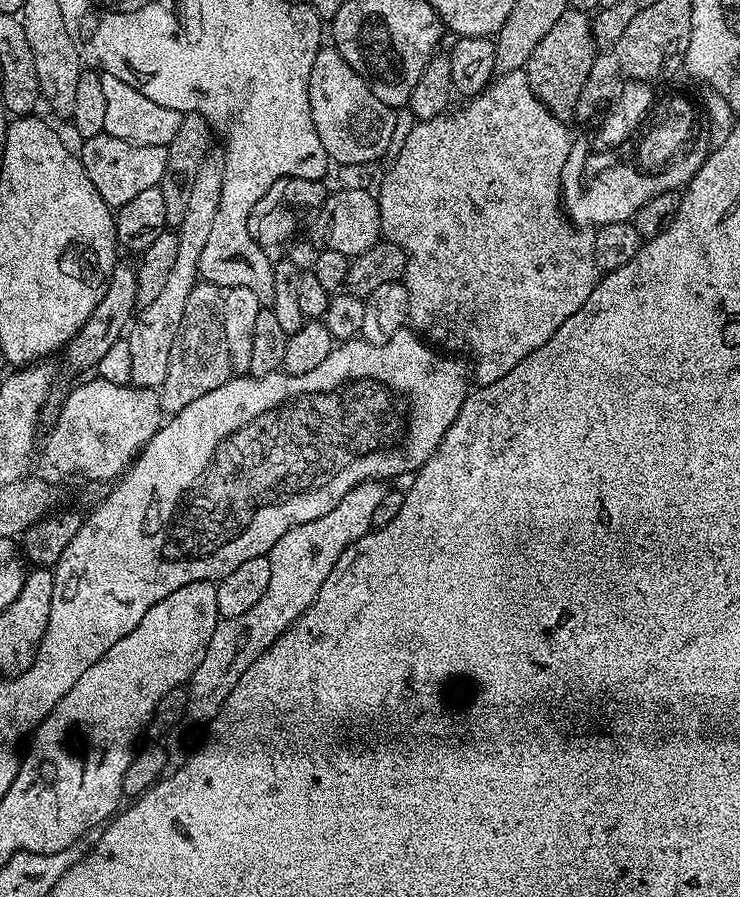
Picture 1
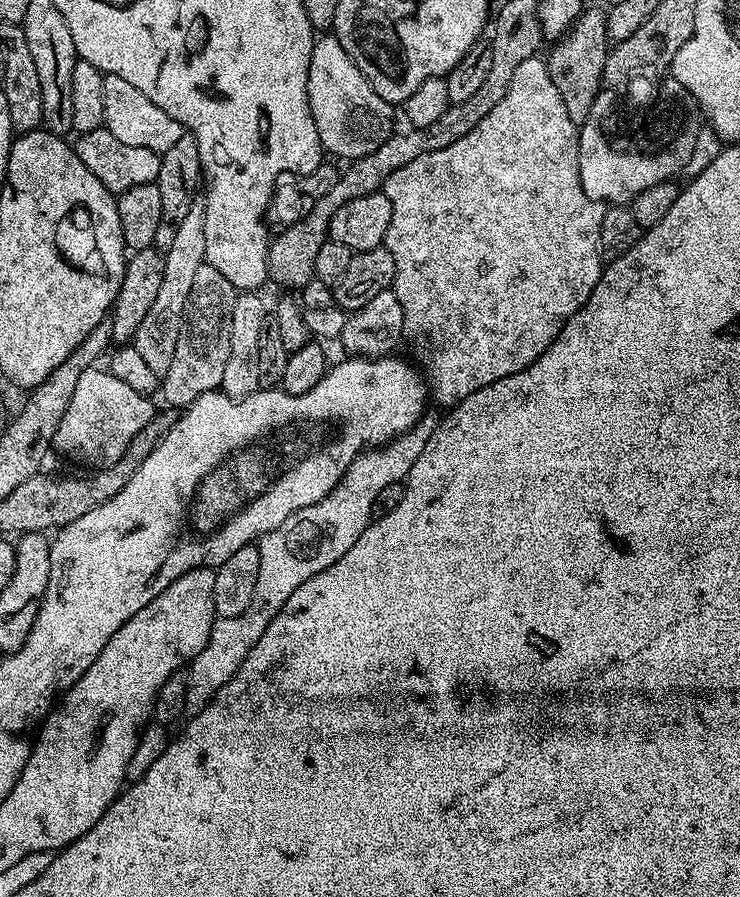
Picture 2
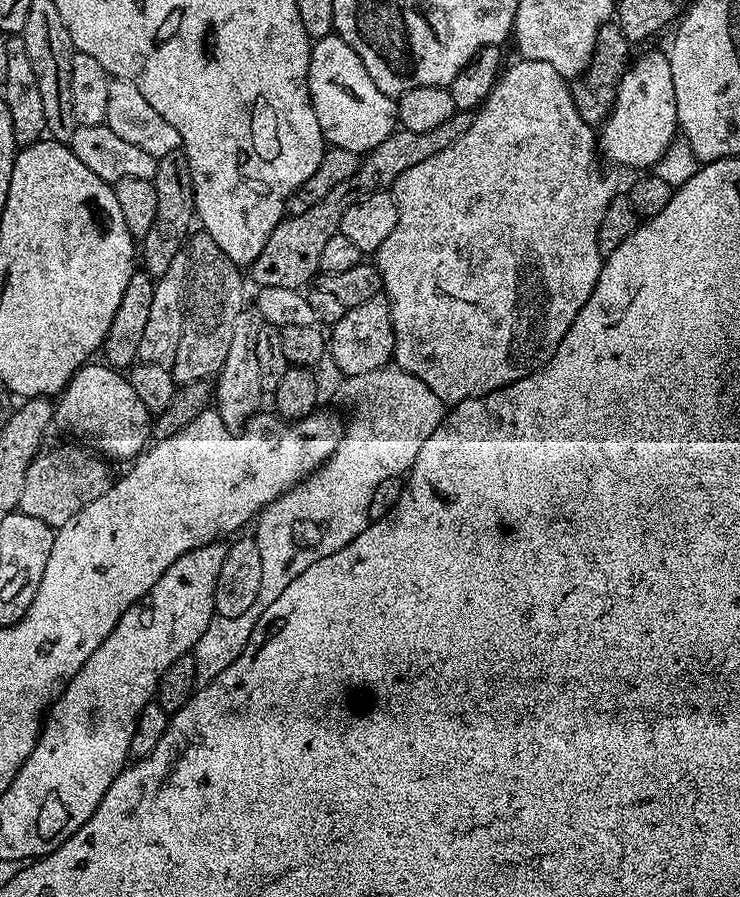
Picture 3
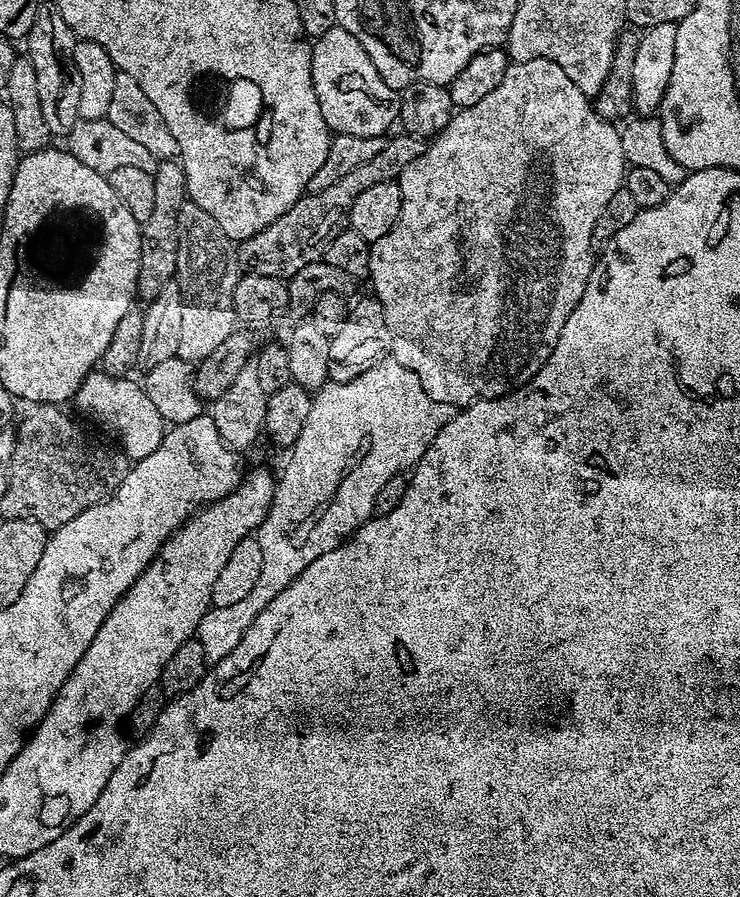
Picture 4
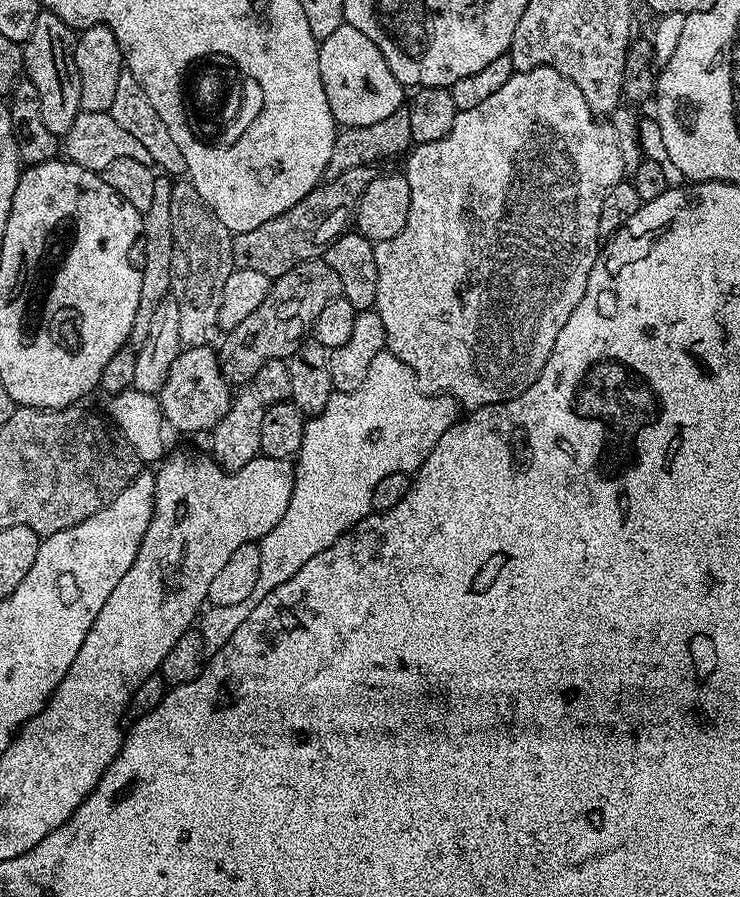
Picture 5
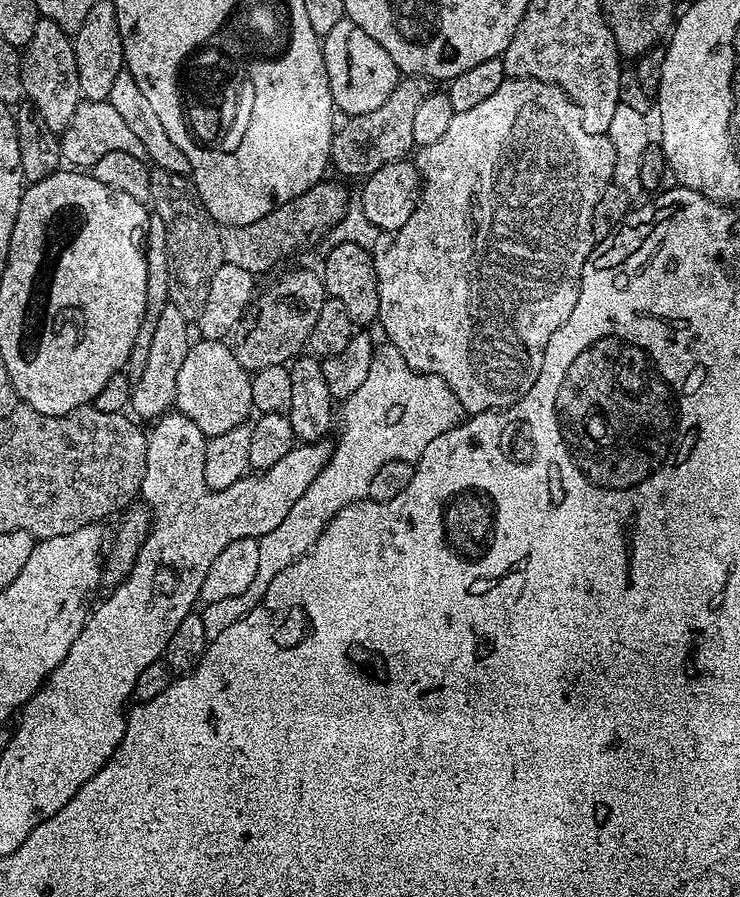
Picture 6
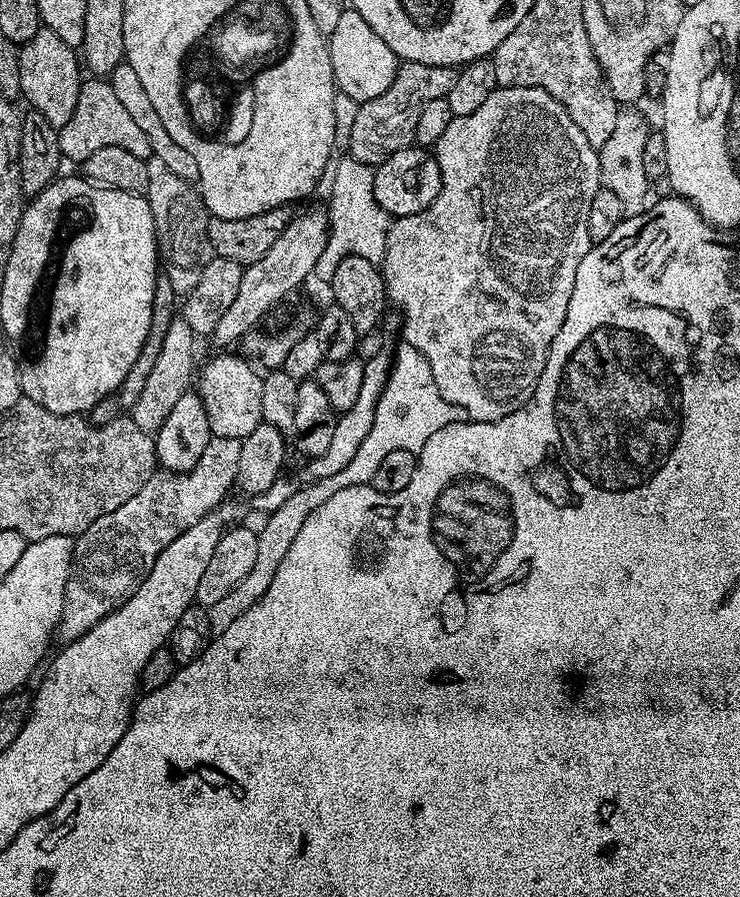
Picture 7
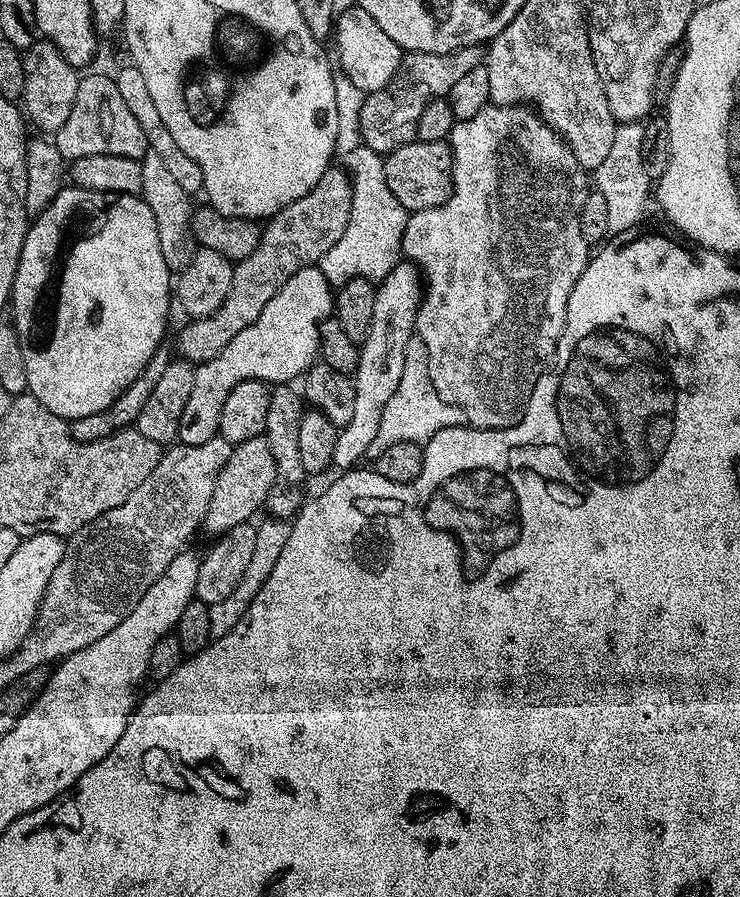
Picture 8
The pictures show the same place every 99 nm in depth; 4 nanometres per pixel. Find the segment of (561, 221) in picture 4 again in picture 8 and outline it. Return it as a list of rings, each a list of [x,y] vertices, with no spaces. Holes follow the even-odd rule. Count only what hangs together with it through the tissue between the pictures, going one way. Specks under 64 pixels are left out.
[[[489,102],[482,110],[478,110],[478,114],[474,114],[474,118],[457,120],[446,143],[452,150],[452,192],[446,202],[442,202],[442,206],[411,213],[402,234],[400,251],[403,259],[415,264],[426,281],[422,288],[420,309],[416,312],[415,335],[426,342],[430,382],[442,402],[456,409],[463,419],[465,416],[468,419],[465,421],[471,427],[509,428],[524,417],[538,378],[548,371],[566,322],[570,290],[574,290],[574,282],[578,282],[590,259],[590,245],[582,238],[580,229],[580,211],[590,191],[590,176],[580,165],[578,158],[574,158],[568,141],[559,132],[555,132],[535,108],[526,104]]]

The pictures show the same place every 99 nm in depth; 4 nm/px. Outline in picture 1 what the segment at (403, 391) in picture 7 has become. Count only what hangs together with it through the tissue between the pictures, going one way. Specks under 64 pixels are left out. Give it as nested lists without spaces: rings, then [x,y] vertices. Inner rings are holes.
[[[368,480],[365,484],[354,486],[354,490],[350,490],[350,494],[346,494],[346,498],[342,498],[342,502],[338,502],[338,506],[330,510],[330,514],[322,514],[322,518],[314,518],[314,522],[294,526],[286,530],[286,534],[282,534],[278,542],[274,542],[267,555],[270,562],[270,586],[266,586],[266,594],[262,594],[262,598],[258,598],[258,603],[250,606],[246,614],[221,619],[210,638],[210,646],[206,646],[206,658],[202,658],[198,670],[194,670],[191,680],[186,685],[188,689],[186,717],[189,721],[193,720],[194,723],[204,726],[216,717],[222,702],[226,702],[230,690],[234,690],[238,678],[242,678],[248,667],[309,608],[318,590],[322,590],[322,582],[326,582],[326,574],[330,574],[340,555],[354,542],[358,542],[358,538],[372,531],[374,510],[382,502],[385,491],[385,485],[378,480]]]

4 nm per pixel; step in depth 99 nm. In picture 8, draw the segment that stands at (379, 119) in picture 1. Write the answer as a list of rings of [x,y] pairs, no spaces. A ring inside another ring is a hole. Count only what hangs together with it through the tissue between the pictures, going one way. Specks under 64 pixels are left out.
[[[353,6],[339,13],[334,21],[335,40],[337,56],[335,59],[338,61],[339,71],[365,94],[381,92],[390,82],[390,78],[394,78],[400,65],[402,49],[398,42],[393,42],[384,33],[378,22],[374,22],[374,18],[370,18],[370,14],[366,14],[366,10]]]

